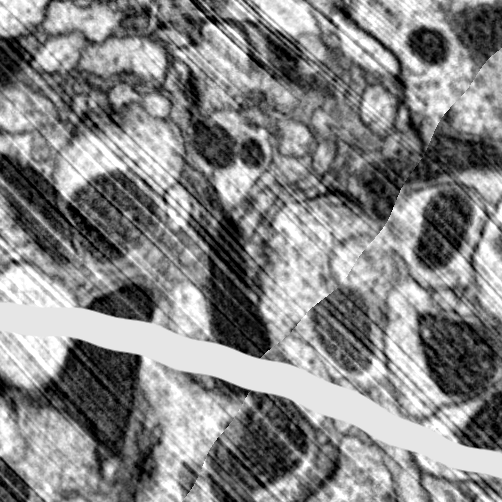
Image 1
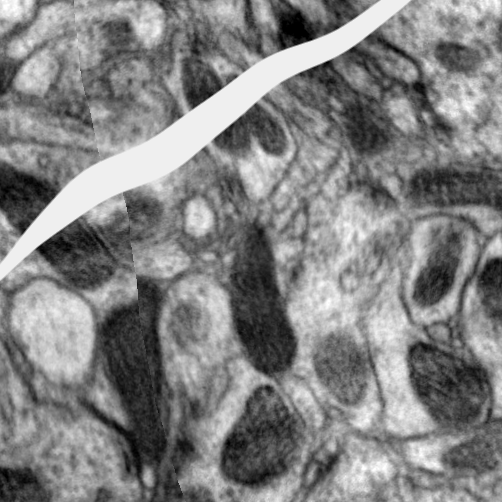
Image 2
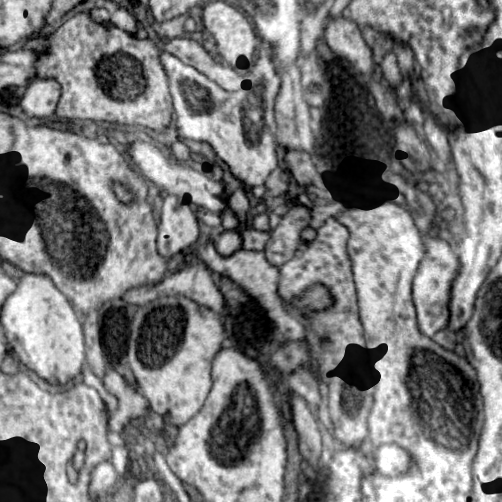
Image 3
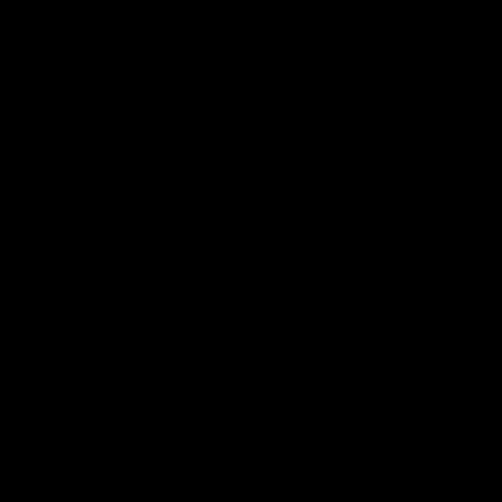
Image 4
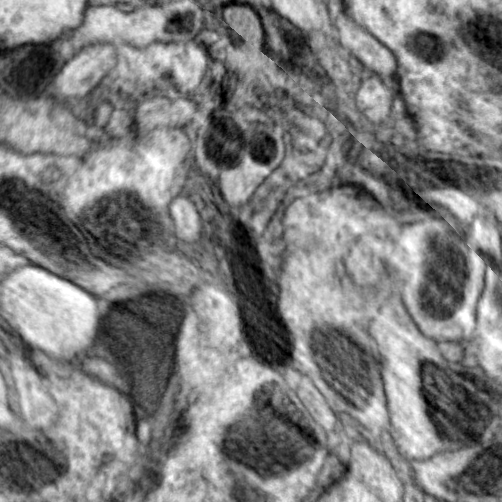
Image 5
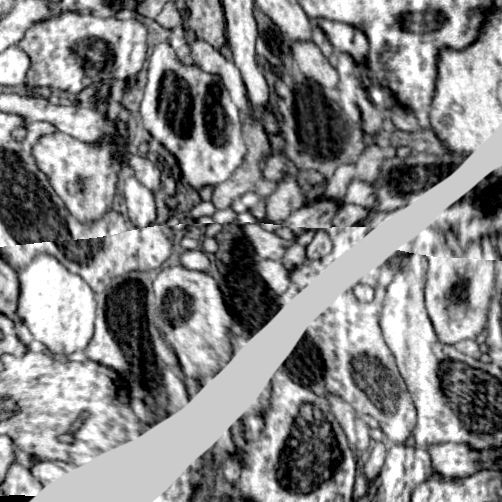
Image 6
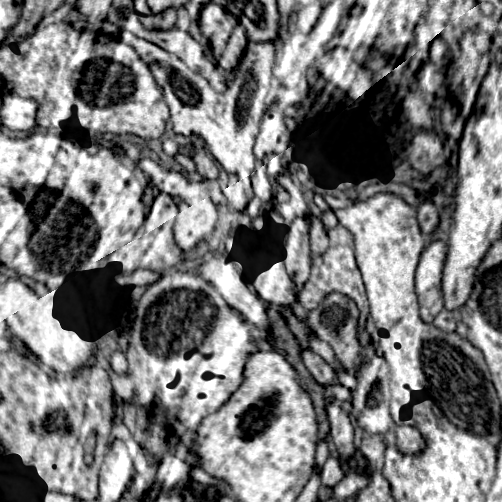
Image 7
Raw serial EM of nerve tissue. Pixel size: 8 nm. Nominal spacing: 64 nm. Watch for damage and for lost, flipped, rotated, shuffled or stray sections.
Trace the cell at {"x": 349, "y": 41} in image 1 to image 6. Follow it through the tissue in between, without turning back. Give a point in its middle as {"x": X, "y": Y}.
{"x": 343, "y": 37}

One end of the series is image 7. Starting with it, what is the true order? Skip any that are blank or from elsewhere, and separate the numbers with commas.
7, 3, 6, 2, 5, 1

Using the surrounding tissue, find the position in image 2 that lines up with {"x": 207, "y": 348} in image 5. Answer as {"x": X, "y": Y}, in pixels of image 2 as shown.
{"x": 190, "y": 339}

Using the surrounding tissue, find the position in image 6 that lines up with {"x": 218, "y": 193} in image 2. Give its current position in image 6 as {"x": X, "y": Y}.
{"x": 156, "y": 177}

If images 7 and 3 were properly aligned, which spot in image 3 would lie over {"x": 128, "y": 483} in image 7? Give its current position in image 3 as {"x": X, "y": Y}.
{"x": 113, "y": 491}

